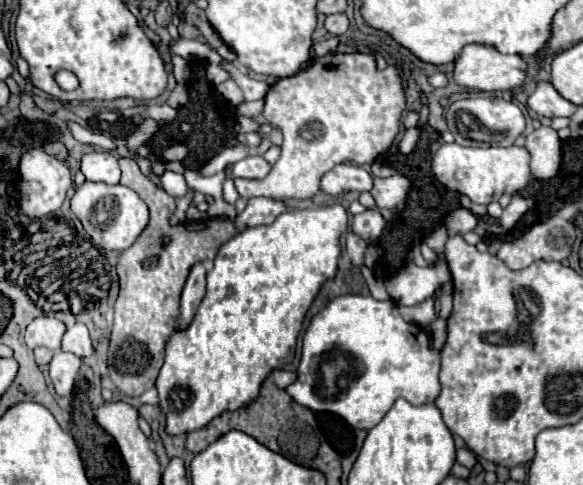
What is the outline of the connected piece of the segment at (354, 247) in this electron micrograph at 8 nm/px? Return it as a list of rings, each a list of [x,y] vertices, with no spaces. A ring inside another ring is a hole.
[[[348,232],[346,234],[346,252],[348,252],[352,264],[356,264],[356,266],[362,264],[364,248],[366,248],[366,242],[358,234],[354,234],[354,232]]]

